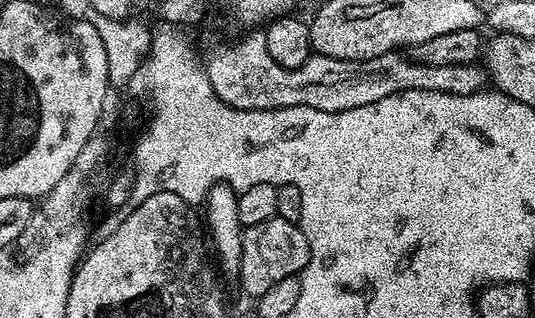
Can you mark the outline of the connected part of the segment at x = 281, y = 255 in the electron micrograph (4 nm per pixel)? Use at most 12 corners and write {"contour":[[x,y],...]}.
{"contour":[[287,216],[242,231],[251,300],[302,275],[311,249]]}

